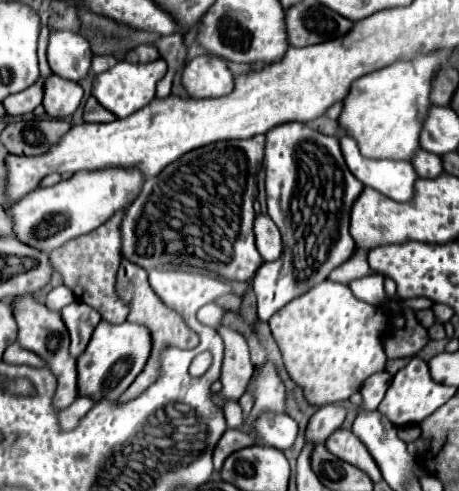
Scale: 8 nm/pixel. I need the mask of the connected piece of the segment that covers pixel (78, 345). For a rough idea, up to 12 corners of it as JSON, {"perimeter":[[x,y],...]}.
{"perimeter":[[75,300],[61,310],[69,354],[79,358],[101,320],[97,310]]}

